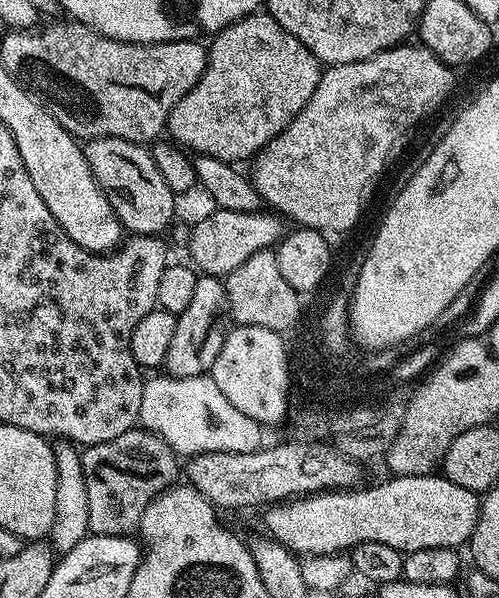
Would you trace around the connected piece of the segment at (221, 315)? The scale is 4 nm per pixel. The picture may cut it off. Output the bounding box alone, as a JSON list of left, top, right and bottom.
[165,275,228,376]

